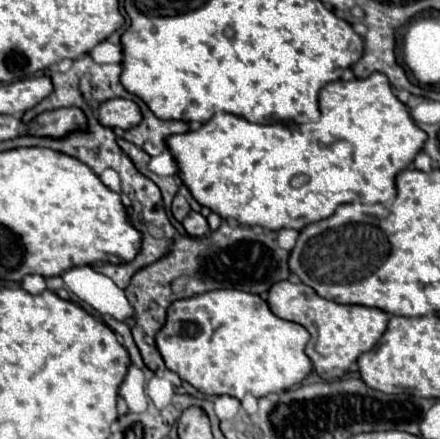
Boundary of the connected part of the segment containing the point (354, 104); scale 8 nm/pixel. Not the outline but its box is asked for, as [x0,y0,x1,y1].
[166,73,424,231]

